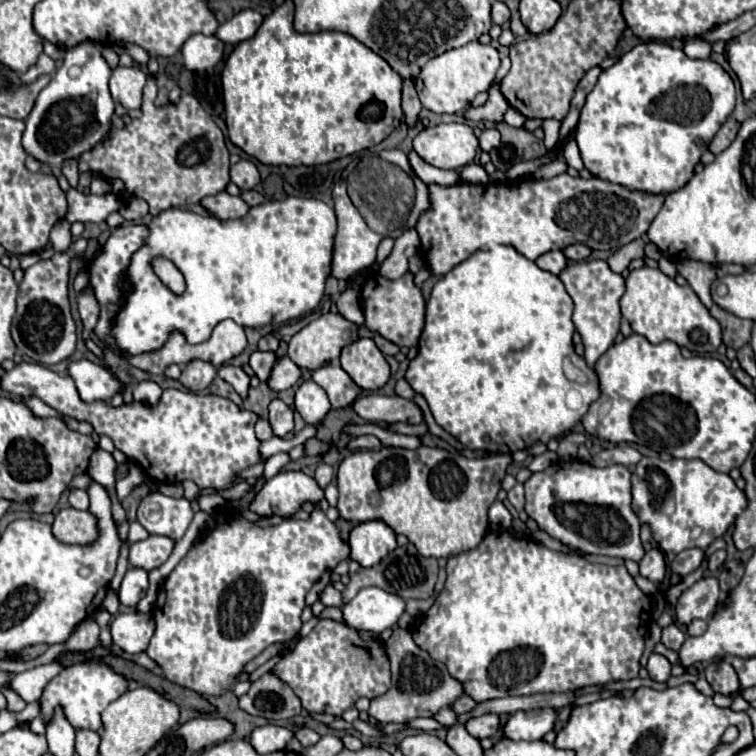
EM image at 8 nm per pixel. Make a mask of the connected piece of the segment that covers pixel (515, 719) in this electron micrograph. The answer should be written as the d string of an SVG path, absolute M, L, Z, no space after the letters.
M556 708L516 712L504 724L504 736L512 740L540 740L544 734L548 734L554 728L556 718L558 718Z

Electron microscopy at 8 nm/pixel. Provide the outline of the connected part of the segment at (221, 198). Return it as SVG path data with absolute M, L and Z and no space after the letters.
M220 192L216 196L206 196L200 200L200 204L216 218L230 220L230 218L242 218L250 206L240 196L230 196L228 192Z

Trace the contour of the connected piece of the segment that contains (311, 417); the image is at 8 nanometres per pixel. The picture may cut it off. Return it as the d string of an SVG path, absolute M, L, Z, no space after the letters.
M304 380L296 390L294 410L306 424L320 424L330 410L330 400L314 380Z

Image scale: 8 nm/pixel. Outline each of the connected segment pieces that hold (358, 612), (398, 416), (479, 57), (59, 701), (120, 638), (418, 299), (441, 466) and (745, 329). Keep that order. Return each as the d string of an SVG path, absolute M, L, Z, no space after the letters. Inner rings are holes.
M362 588L344 608L344 620L350 628L368 630L368 632L384 632L392 628L398 618L404 614L406 602L398 594L390 594L382 588Z
M366 394L354 402L354 410L366 422L408 422L418 424L422 422L422 410L406 398L400 396L380 396L380 394Z
M478 40L468 42L466 46L448 50L436 58L432 58L418 78L414 80L420 102L424 108L436 114L462 114L470 102L476 98L476 94L486 92L490 84L494 82L496 70L500 68L500 56L498 50L490 44L480 44Z
M86 660L86 662L76 662L66 666L56 678L52 678L42 696L38 698L40 702L40 716L44 722L48 722L54 716L54 710L60 706L64 710L66 720L74 726L74 730L102 730L102 718L100 714L104 708L122 696L128 690L128 682L122 674L114 672L112 666L104 664L102 660Z
M136 610L120 612L110 622L110 632L112 632L114 644L120 646L128 654L144 652L152 638L152 630L154 630L152 618L136 612Z
M372 274L362 284L362 306L366 314L366 328L378 332L386 340L398 346L416 346L424 328L424 306L426 300L420 288L414 284L414 274L404 274L398 280L388 280L380 274Z
M382 446L380 450L356 450L346 456L338 468L338 510L344 520L350 522L370 522L382 520L396 534L404 534L422 556L448 558L464 550L472 550L480 544L488 528L488 508L496 500L500 484L506 476L506 466L510 464L508 454L490 454L486 458L466 458L462 454L452 454L442 448L420 446L418 450Z
M714 304L710 308L710 314L720 322L722 326L722 340L726 346L738 350L744 344L750 342L750 332L752 332L752 320L742 320L730 312L726 312L724 308L720 308L718 304Z

